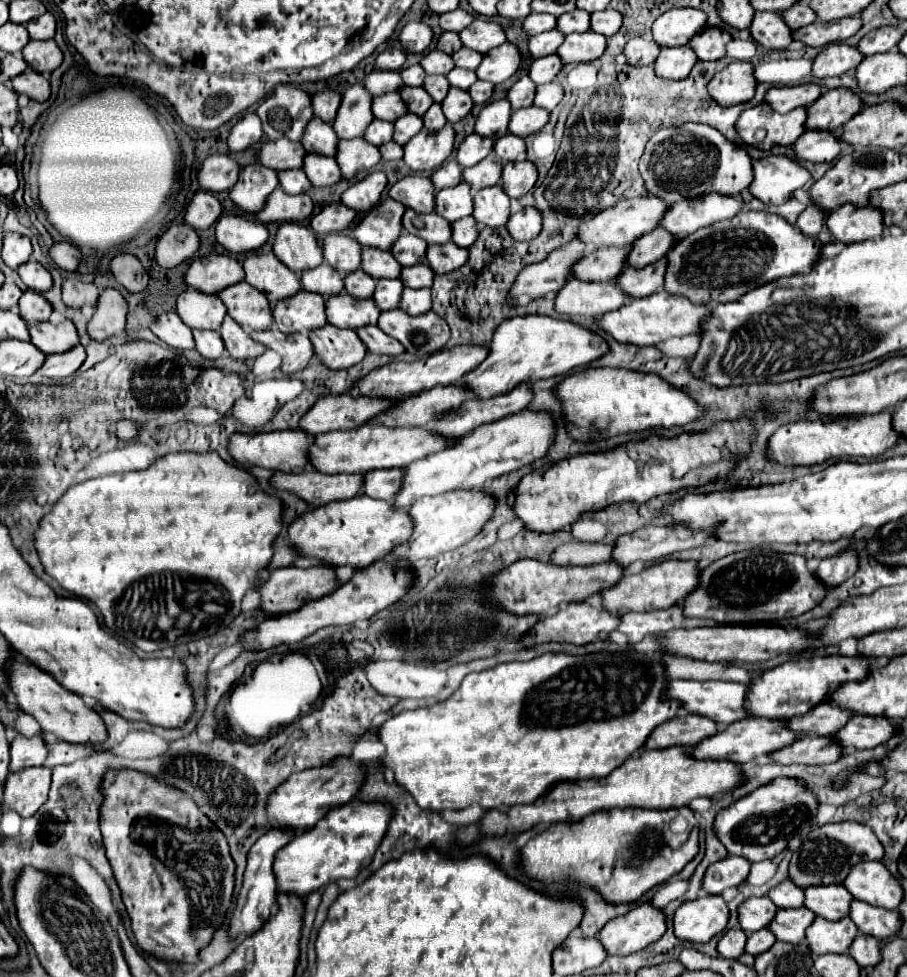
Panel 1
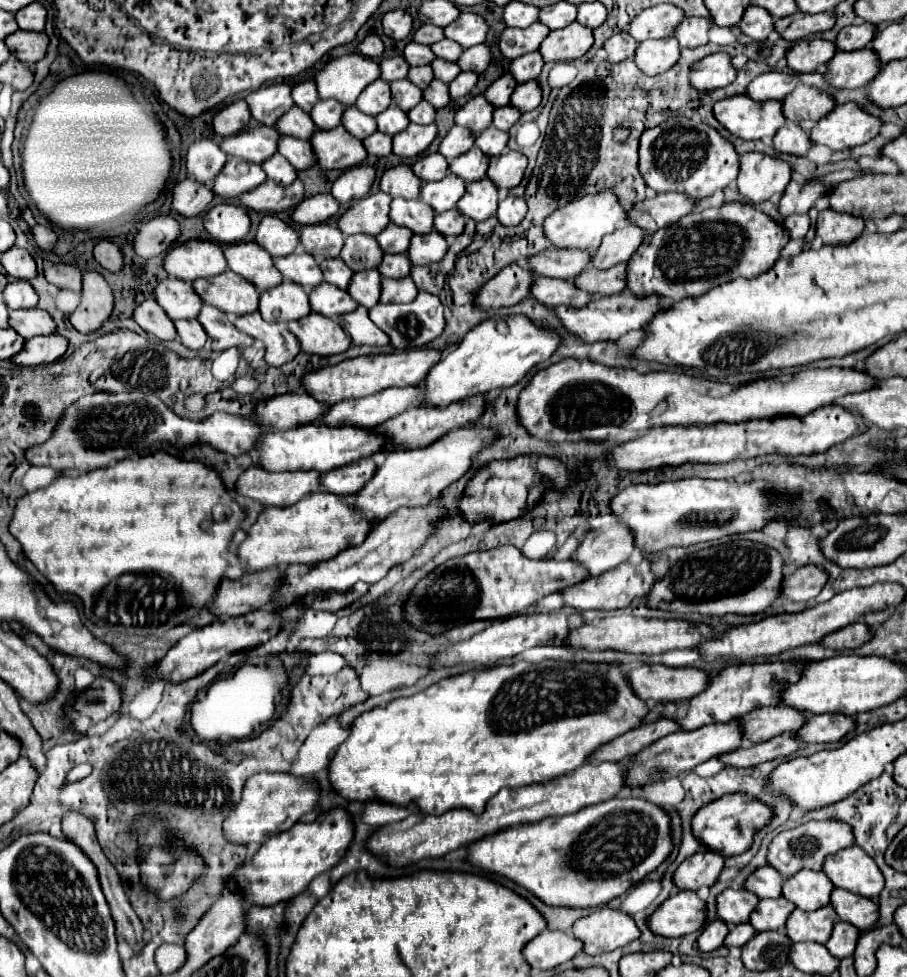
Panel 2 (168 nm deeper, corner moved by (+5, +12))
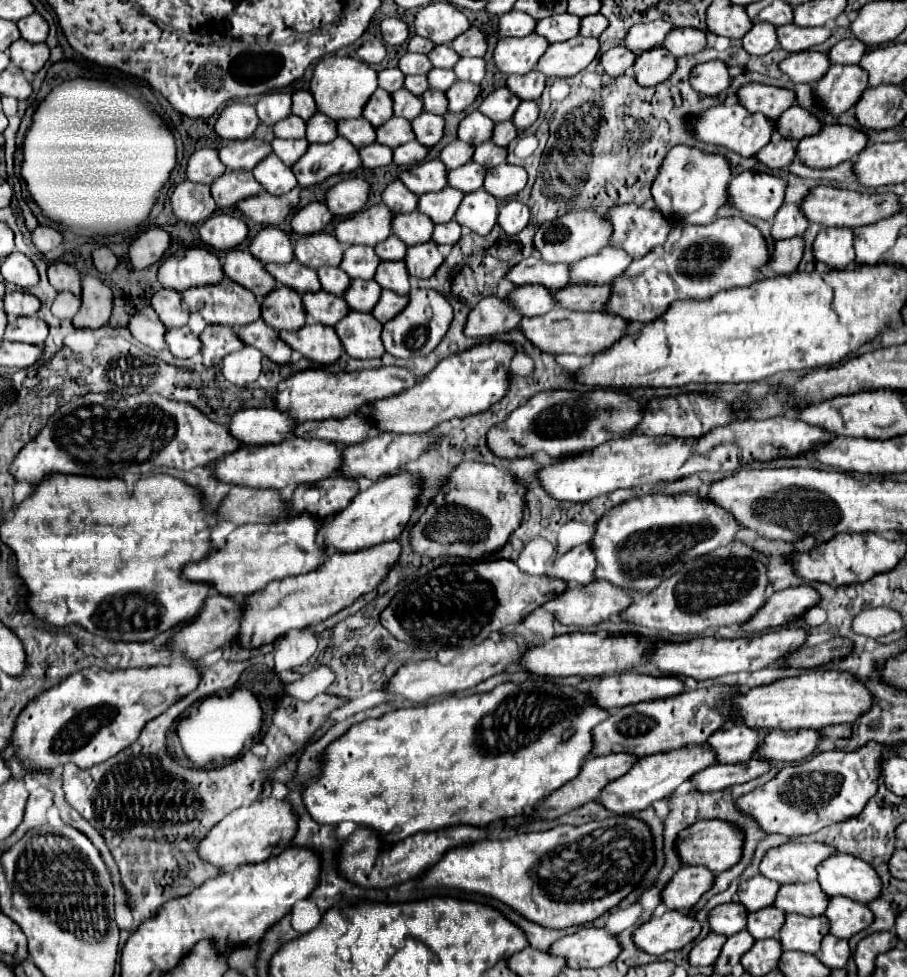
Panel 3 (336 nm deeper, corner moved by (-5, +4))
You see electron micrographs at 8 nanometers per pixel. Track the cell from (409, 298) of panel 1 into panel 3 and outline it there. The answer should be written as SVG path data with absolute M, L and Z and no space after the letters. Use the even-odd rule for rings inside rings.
M382 291L378 305L370 311L382 325L386 321L390 321L390 317L396 317L404 307L408 305L408 297L406 295L396 295L390 291Z

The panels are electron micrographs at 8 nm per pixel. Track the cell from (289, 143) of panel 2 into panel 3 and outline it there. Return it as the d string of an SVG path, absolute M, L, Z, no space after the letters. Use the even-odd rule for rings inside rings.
M274 139L270 145L272 145L272 151L280 157L280 161L292 167L298 161L298 157L304 155L308 141L306 139Z

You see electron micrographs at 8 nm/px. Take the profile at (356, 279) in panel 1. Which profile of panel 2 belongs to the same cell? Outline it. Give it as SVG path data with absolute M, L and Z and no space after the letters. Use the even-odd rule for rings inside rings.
M340 257L322 261L320 267L324 273L324 281L328 281L340 289L348 289L348 281L352 279L352 269L348 269L348 265L344 265L344 261L340 261Z

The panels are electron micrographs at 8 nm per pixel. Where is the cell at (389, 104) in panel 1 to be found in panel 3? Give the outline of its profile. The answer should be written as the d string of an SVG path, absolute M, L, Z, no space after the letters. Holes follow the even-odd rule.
M376 89L374 95L370 97L370 101L364 105L362 117L366 121L370 121L372 127L380 127L384 121L388 121L392 117L390 93L386 93L384 89Z

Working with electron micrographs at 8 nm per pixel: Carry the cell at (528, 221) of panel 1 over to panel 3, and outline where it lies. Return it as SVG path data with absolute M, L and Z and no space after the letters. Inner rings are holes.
M510 199L498 215L498 225L504 229L506 235L518 235L530 221L530 211L524 203Z

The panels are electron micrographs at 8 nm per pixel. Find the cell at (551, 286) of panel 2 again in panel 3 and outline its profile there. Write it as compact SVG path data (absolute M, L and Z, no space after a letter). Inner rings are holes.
M524 285L524 287L516 287L514 291L510 291L506 295L506 301L520 313L520 315L542 315L548 313L550 309L554 309L556 301L552 297L552 293L548 289L544 289L542 285Z

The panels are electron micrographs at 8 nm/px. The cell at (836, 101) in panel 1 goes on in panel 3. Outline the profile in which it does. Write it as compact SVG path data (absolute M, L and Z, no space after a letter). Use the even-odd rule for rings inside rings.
M798 105L786 109L786 113L782 113L782 117L778 117L776 121L776 131L786 139L794 139L796 143L806 135L818 133L820 127L822 123L812 113Z

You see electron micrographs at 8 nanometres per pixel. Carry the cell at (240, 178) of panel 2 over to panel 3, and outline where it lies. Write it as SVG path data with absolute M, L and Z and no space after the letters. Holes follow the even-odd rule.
M226 171L210 189L218 207L234 207L238 201L262 191L252 171Z

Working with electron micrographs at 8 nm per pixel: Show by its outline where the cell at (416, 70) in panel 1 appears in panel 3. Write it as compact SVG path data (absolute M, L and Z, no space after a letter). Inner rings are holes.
M384 69L378 73L378 85L388 91L394 93L396 89L404 87L404 75L398 73L398 69Z

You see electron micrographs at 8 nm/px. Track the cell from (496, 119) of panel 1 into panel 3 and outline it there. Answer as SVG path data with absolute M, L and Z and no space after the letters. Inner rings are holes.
M474 111L462 119L458 127L458 139L470 145L480 145L492 137L492 129L494 129L494 123L480 111Z

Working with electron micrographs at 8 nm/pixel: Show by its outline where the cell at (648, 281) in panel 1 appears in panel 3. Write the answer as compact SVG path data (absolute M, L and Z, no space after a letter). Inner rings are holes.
M566 285L554 291L554 301L570 311L602 311L610 299L610 285Z

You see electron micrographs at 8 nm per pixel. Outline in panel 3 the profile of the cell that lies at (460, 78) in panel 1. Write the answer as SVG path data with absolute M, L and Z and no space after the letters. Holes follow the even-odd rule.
M430 69L426 79L428 79L428 85L438 91L448 91L450 85L456 81L456 77L450 69Z

